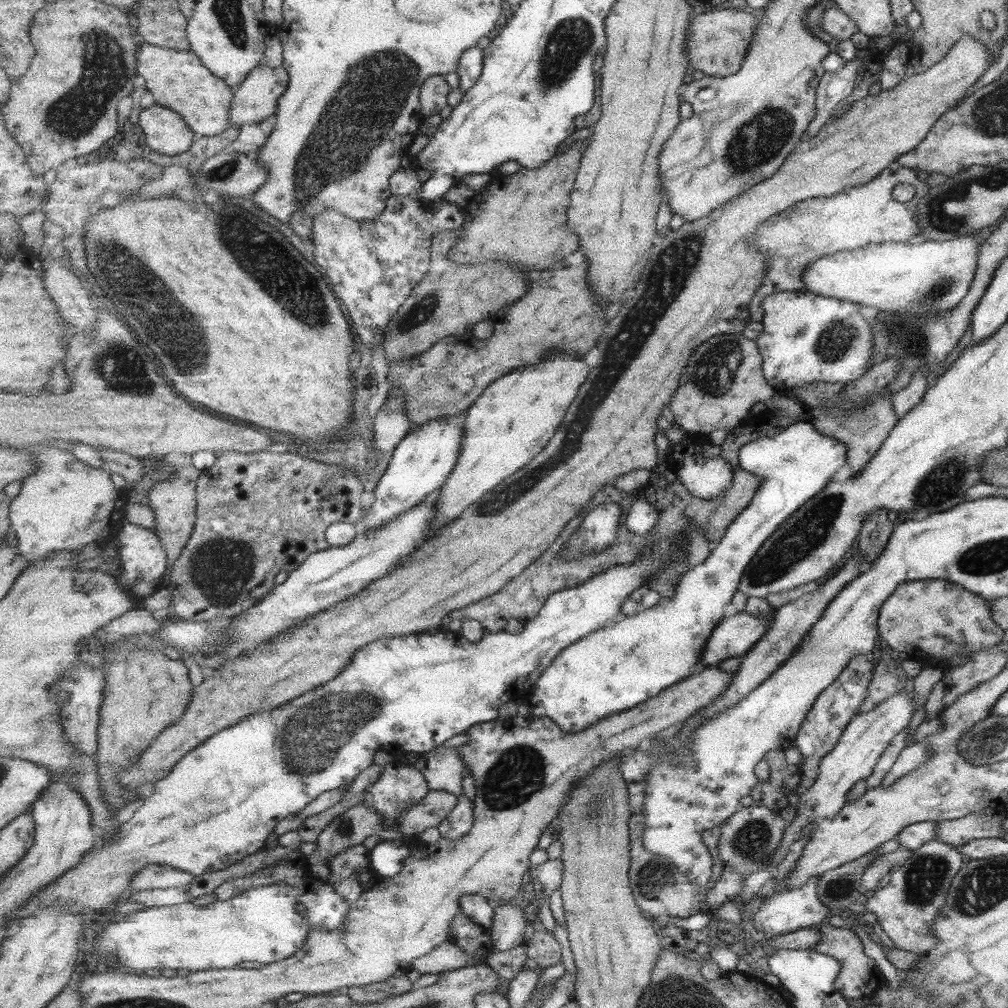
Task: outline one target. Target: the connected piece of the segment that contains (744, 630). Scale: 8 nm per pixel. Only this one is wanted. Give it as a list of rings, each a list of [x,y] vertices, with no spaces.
[[[775,608],[768,614],[753,616],[747,612],[730,611],[711,631],[703,647],[699,668],[716,665],[726,658],[740,657],[757,642],[772,623]]]

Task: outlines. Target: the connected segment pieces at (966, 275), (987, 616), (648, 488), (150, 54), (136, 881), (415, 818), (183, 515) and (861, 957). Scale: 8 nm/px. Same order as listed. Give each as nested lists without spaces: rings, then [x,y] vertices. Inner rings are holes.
[[[972,232],[958,236],[953,240],[923,241],[917,244],[887,242],[887,244],[869,244],[854,248],[853,252],[834,252],[808,262],[800,274],[801,289],[849,302],[858,302],[871,306],[878,311],[895,314],[926,314],[927,312],[945,312],[965,296],[976,269],[977,243],[973,237],[979,233]]]
[[[903,581],[879,607],[876,629],[892,650],[905,652],[909,658],[943,672],[948,666],[948,656],[956,649],[964,646],[978,651],[1001,640],[1003,629],[991,620],[990,603],[951,581]]]
[[[652,483],[634,490],[629,497],[631,507],[626,516],[627,528],[639,536],[651,536],[657,528],[660,511],[657,512],[649,496],[654,493]]]
[[[141,41],[139,74],[145,79],[147,89],[154,94],[156,103],[174,109],[187,121],[191,130],[201,136],[219,136],[233,126],[231,107],[234,88],[211,72],[192,51],[183,52]]]
[[[147,865],[133,877],[131,892],[156,889],[188,888],[194,882],[195,875],[183,869],[163,865]]]
[[[430,789],[430,794],[419,804],[410,806],[400,816],[399,829],[408,841],[427,828],[438,827],[454,810],[458,796],[443,790]]]
[[[192,464],[189,466],[179,465],[174,479],[157,483],[144,497],[144,500],[154,510],[157,519],[155,532],[166,548],[168,564],[171,568],[176,564],[176,560],[187,546],[196,526],[198,519],[198,480],[201,475],[202,470],[195,468]]]
[[[829,916],[818,924],[818,931],[821,938],[817,944],[808,948],[808,952],[824,954],[834,958],[839,963],[839,972],[837,973],[833,988],[844,998],[863,998],[869,997],[875,990],[882,990],[886,984],[883,975],[879,973],[873,959],[863,954],[862,944],[856,934],[851,929],[830,927]]]

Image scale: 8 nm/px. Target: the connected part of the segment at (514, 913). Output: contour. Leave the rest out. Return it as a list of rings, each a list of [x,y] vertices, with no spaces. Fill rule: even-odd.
[[[503,904],[497,907],[490,931],[495,952],[505,952],[505,950],[524,945],[527,924],[527,918],[521,908],[513,904]]]

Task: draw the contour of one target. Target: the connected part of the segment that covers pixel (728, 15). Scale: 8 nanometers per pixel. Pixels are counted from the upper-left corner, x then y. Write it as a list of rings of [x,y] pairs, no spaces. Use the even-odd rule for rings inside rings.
[[[717,9],[692,16],[690,26],[690,42],[687,44],[687,60],[692,69],[697,69],[709,78],[722,78],[735,74],[742,65],[747,47],[754,40],[758,15],[742,11],[742,9]]]

